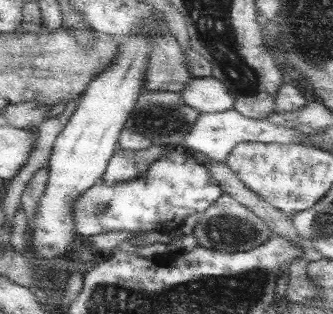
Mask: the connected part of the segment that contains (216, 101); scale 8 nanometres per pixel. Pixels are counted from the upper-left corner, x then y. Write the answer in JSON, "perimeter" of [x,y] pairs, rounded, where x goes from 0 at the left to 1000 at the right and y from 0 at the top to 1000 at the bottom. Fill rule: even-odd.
{"perimeter":[[[643,242],[586,248],[541,299],[562,334],[604,360],[679,357],[706,344],[697,293]]]}

